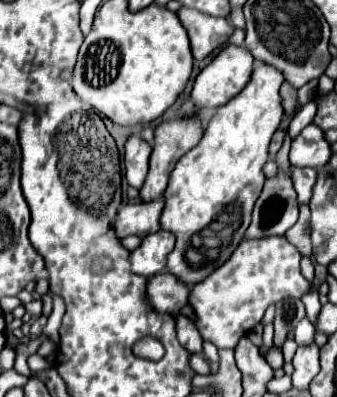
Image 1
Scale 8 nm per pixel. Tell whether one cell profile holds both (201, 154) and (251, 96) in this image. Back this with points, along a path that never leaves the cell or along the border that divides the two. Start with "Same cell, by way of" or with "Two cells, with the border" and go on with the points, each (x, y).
Same cell, by way of (208, 161), (235, 136)

